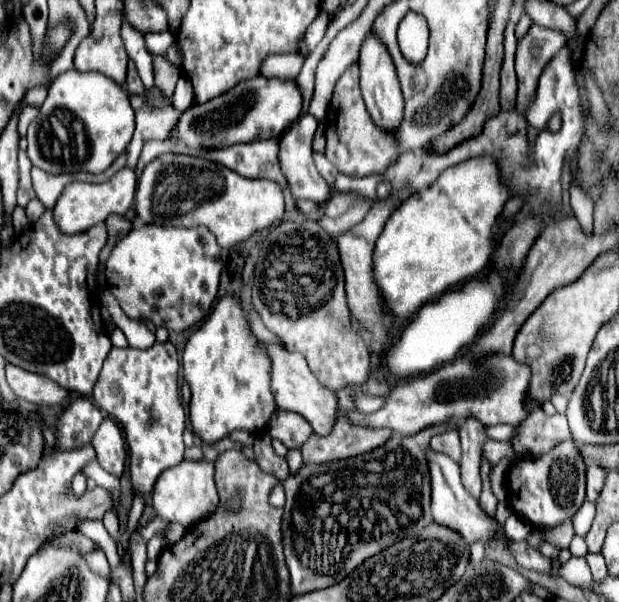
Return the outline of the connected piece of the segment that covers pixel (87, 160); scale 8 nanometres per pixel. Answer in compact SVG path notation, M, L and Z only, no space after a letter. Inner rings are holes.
M70 69L60 73L52 81L48 97L42 103L40 115L28 127L28 157L34 167L54 175L76 173L76 171L102 173L128 147L134 135L134 127L136 127L134 109L130 105L128 91L122 85L112 83L112 79L100 73L80 73L76 69Z

